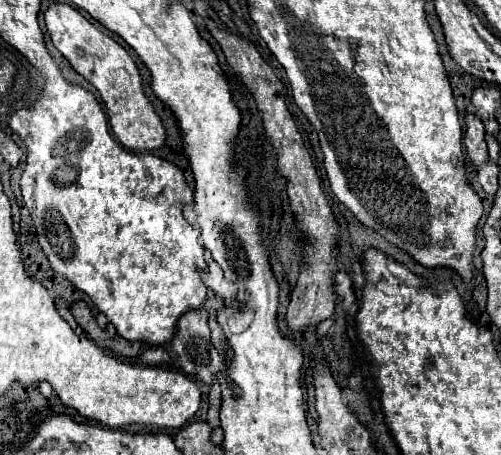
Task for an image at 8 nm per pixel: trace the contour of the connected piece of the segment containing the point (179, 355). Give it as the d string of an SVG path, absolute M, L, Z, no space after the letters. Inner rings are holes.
M190 311L190 315L182 315L182 319L178 321L178 335L174 337L174 343L168 343L166 347L146 349L146 353L142 355L142 361L144 361L144 365L168 367L168 369L182 371L184 375L200 377L200 381L202 381L202 385L206 385L206 389L210 389L214 375L220 375L220 373L226 375L226 363L222 361L220 353L216 351L216 347L212 345L212 339L210 339L206 311Z

